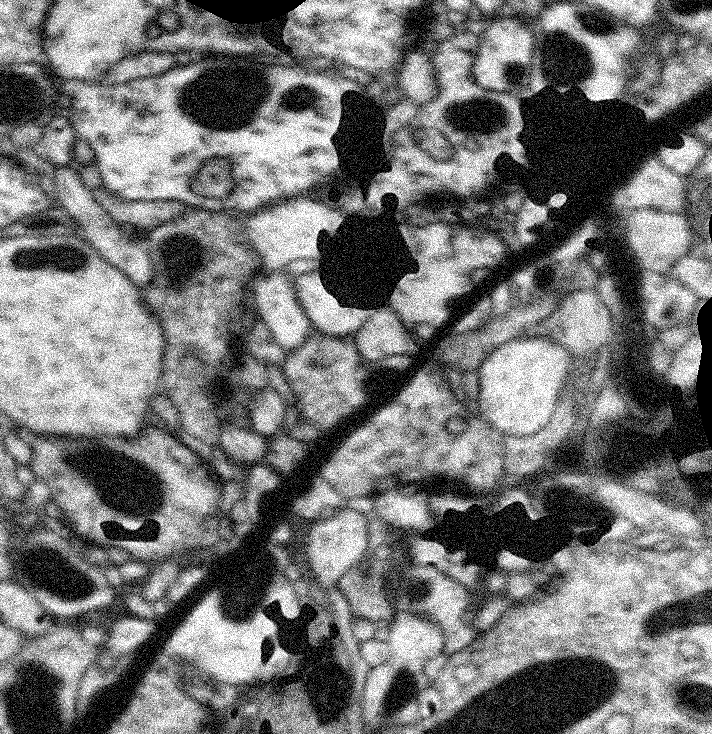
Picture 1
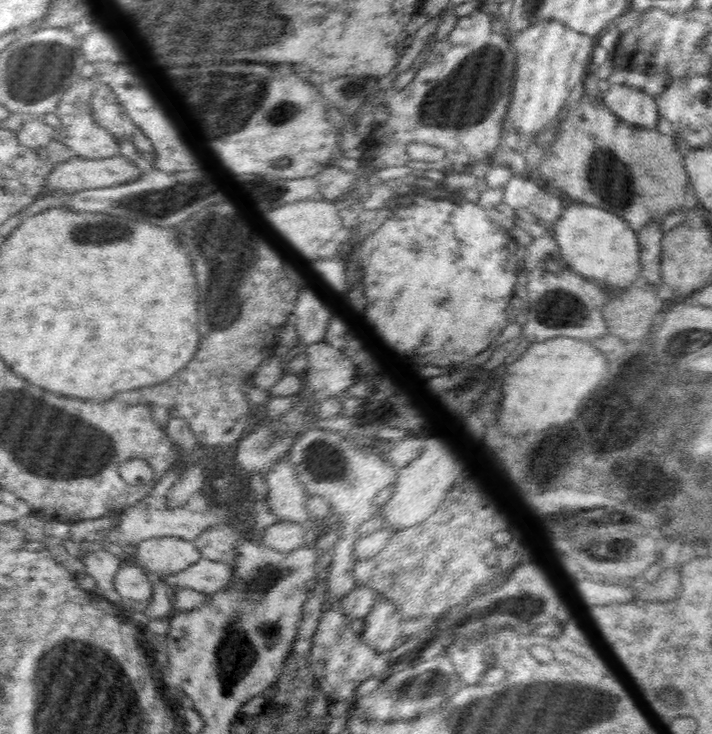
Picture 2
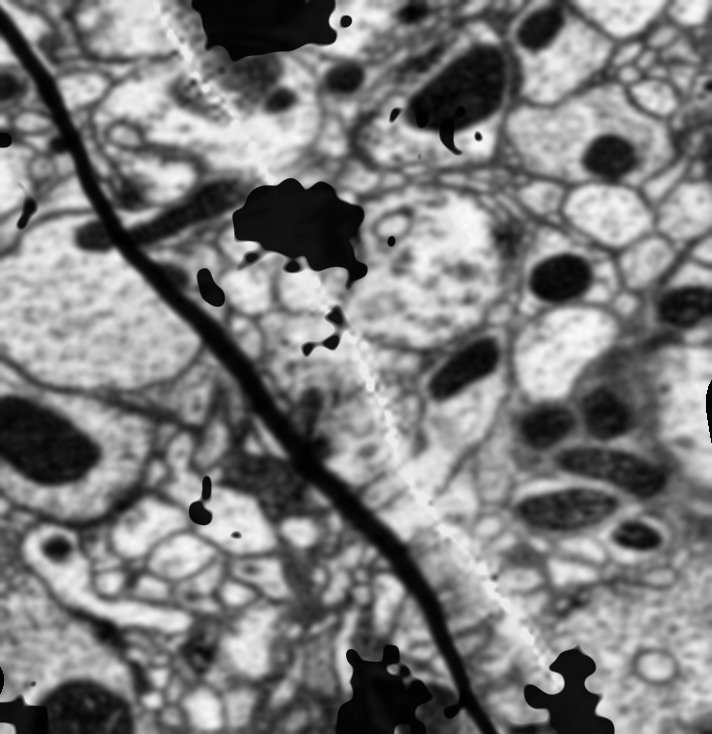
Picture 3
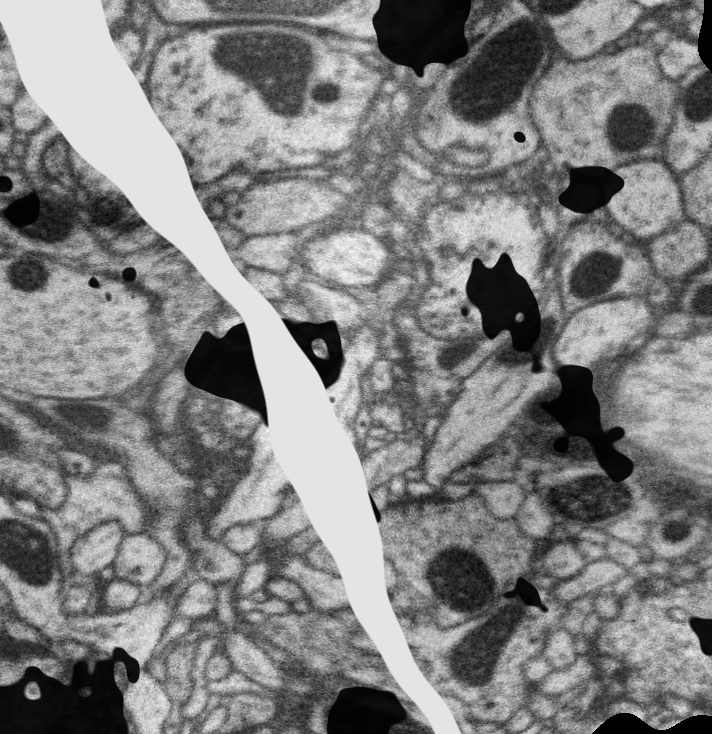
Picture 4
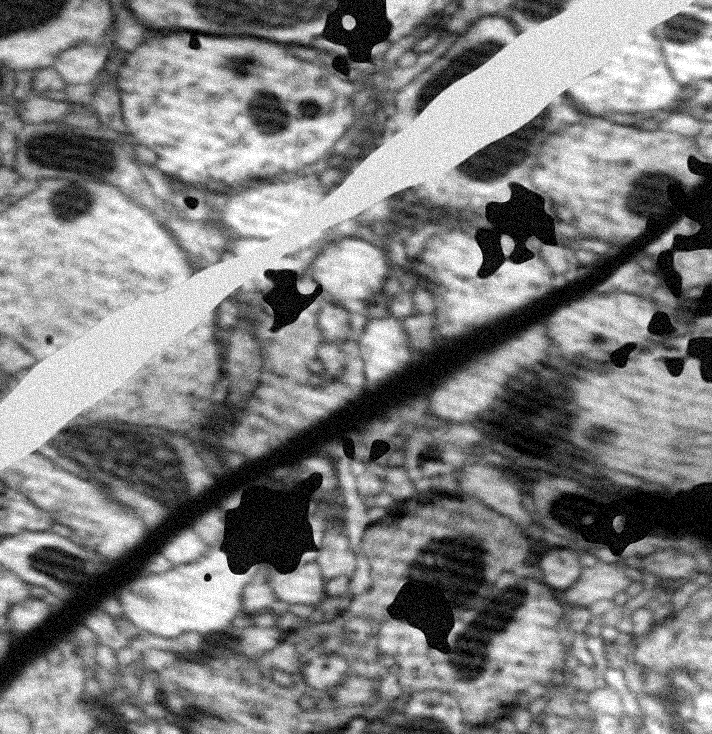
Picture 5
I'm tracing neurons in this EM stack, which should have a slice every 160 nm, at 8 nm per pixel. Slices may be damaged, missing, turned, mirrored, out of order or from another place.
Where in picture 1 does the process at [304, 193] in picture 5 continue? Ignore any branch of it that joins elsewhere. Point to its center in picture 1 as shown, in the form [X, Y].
[301, 229]

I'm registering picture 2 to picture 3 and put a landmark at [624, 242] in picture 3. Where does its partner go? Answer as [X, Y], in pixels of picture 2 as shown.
[633, 278]

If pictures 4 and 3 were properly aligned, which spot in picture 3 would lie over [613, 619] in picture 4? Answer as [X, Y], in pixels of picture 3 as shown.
[579, 635]

